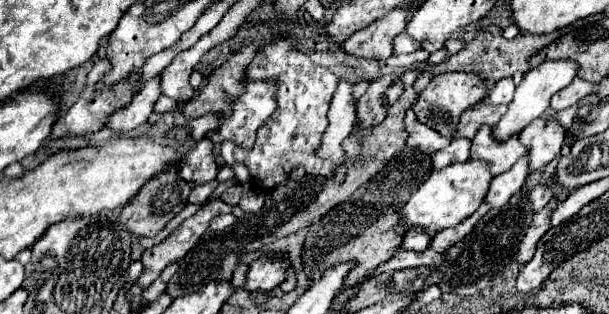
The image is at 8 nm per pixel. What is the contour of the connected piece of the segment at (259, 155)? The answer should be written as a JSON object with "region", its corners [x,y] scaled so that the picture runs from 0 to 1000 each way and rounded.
{"region":[[[455,127],[429,153],[415,197],[402,223],[406,255],[448,255],[455,280],[455,350],[448,369],[425,408],[422,446],[415,471],[386,471],[386,510],[409,535],[409,554],[429,605],[448,605],[458,586],[471,580],[478,548],[491,529],[501,535],[507,561],[547,567],[550,541],[563,522],[527,510],[521,478],[527,465],[527,439],[537,414],[537,357],[553,280],[553,242],[540,229],[540,217],[527,217],[514,204],[498,166],[484,159],[471,127]]]}

